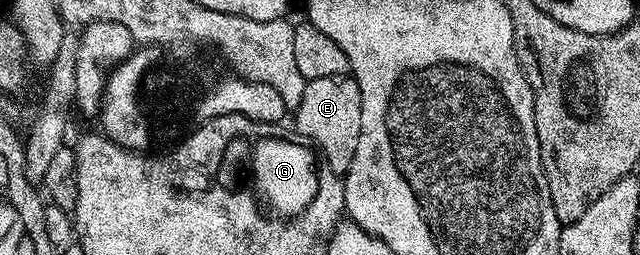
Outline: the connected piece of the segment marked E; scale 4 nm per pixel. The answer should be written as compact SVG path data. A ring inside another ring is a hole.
M352 76L321 78L307 82L300 104L293 107L294 126L307 143L315 142L335 175L345 175L360 140L360 88Z

